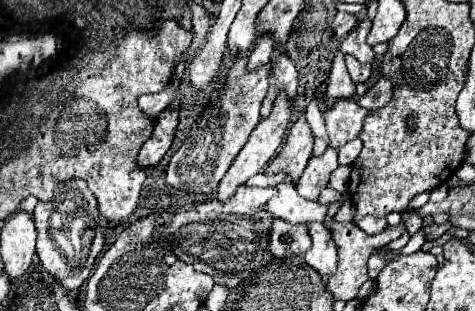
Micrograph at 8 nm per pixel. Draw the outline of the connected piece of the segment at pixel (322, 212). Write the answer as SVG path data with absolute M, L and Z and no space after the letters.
M287 178L287 182L277 184L277 188L279 188L277 196L273 196L267 202L267 210L275 218L281 218L281 220L293 222L293 224L299 224L299 222L307 222L307 224L311 224L311 222L325 222L329 204L311 202L311 200L301 198L295 192L295 186L293 186L291 178Z

